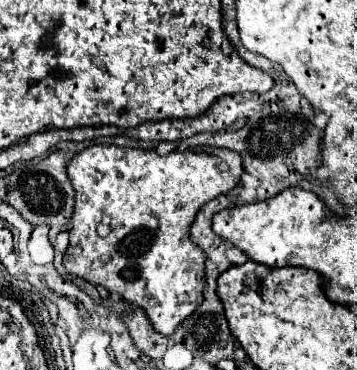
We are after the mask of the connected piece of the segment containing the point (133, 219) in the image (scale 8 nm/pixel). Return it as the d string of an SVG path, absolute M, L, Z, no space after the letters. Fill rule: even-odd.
M90 145L86 149L82 149L70 163L68 163L68 177L76 189L76 207L74 207L74 215L72 215L72 227L70 227L70 245L68 245L68 251L64 255L64 267L80 277L80 279L86 279L94 285L102 285L106 287L110 293L118 293L122 295L126 301L130 301L132 305L138 305L142 307L154 329L162 335L172 335L174 329L188 317L196 311L196 307L204 301L204 285L206 285L206 279L204 279L204 263L206 263L206 253L196 247L192 241L190 241L190 225L194 223L194 217L196 213L200 211L200 207L212 199L216 199L218 195L222 193L228 193L230 189L234 189L240 181L240 175L244 173L244 167L242 167L242 159L238 157L238 153L234 151L228 151L228 149L216 149L216 147L194 147L194 149L186 149L186 151L172 151L168 155L158 155L154 149L132 149L132 147L116 147L116 145ZM104 213L106 213L106 237L100 237L98 233L98 225L102 223L104 219Z

